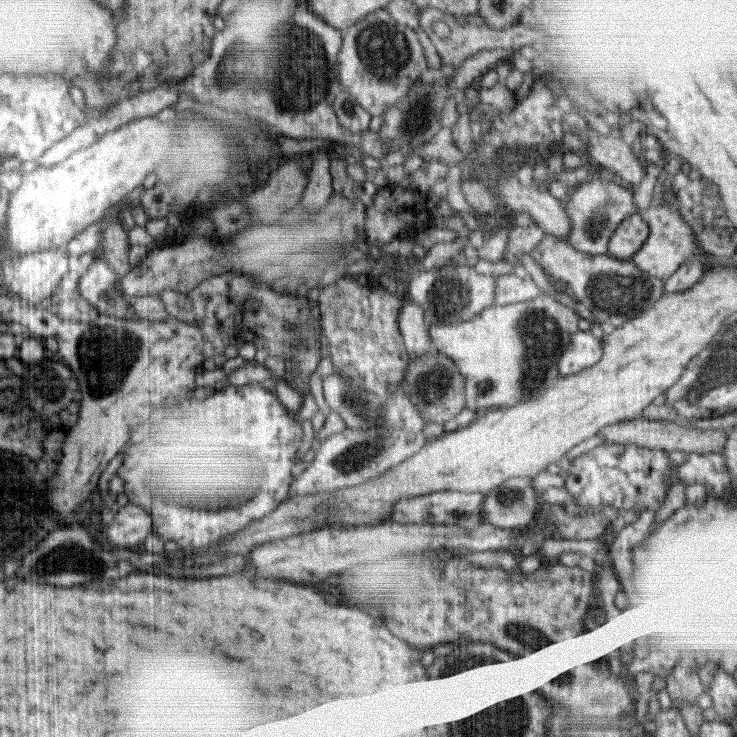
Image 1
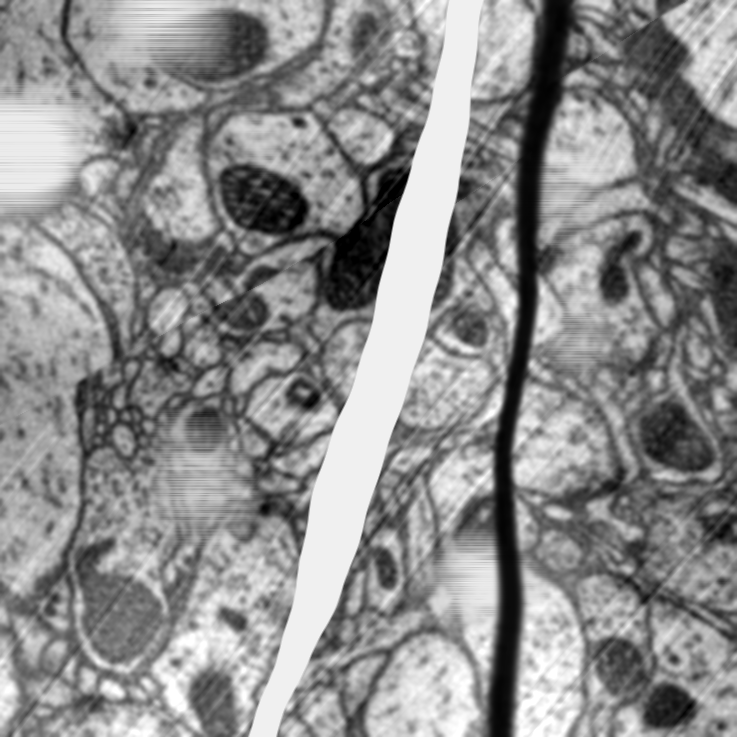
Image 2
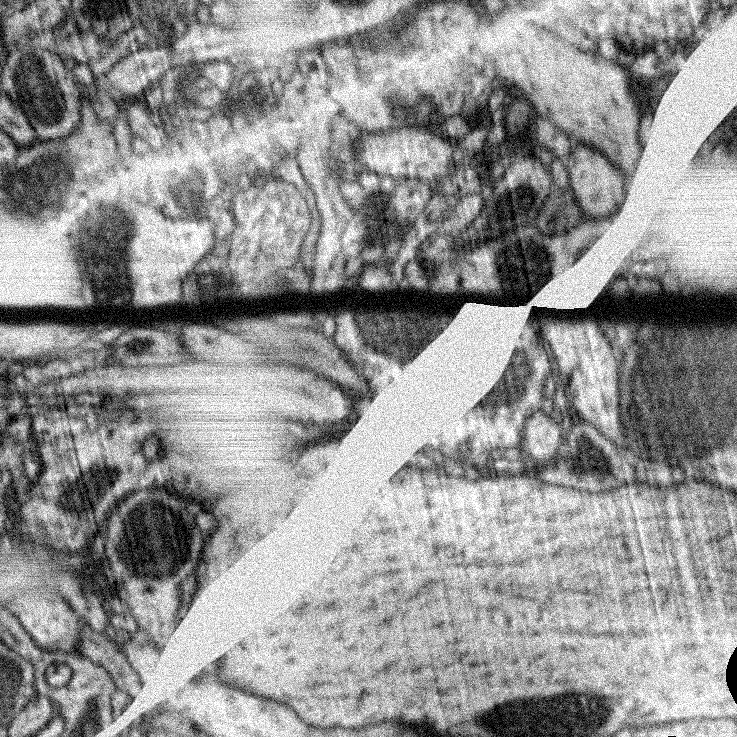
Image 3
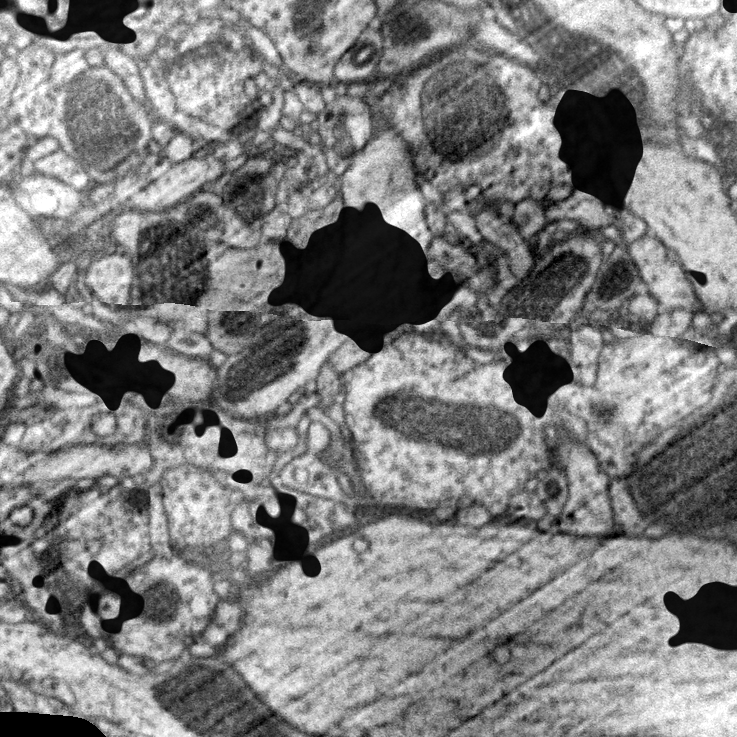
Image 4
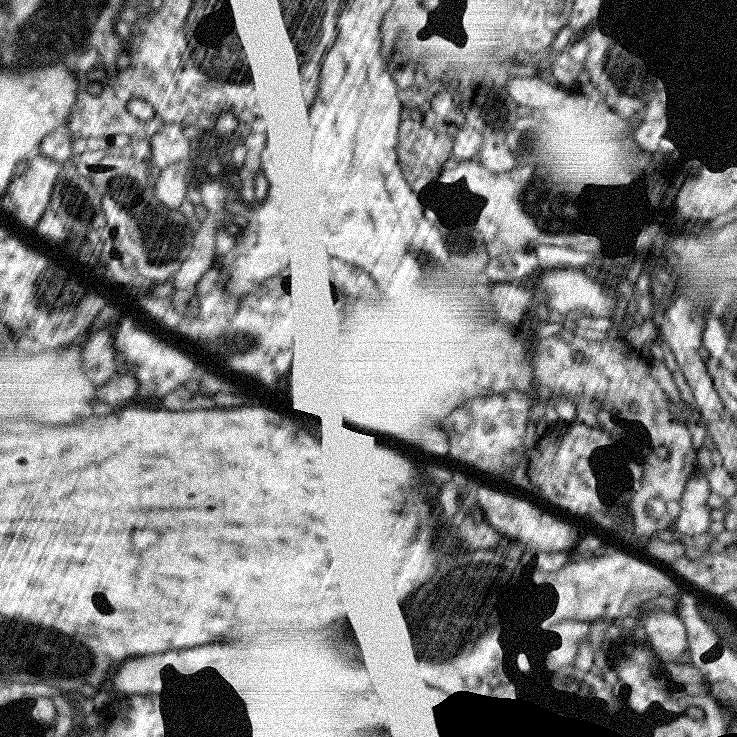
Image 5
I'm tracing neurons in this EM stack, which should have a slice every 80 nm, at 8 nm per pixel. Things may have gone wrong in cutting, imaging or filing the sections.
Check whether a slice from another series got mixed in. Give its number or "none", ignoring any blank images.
2

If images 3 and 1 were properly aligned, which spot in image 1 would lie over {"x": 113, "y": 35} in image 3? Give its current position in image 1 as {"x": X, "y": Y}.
{"x": 526, "y": 156}

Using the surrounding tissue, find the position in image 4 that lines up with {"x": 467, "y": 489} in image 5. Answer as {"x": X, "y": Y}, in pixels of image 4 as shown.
{"x": 229, "y": 599}

